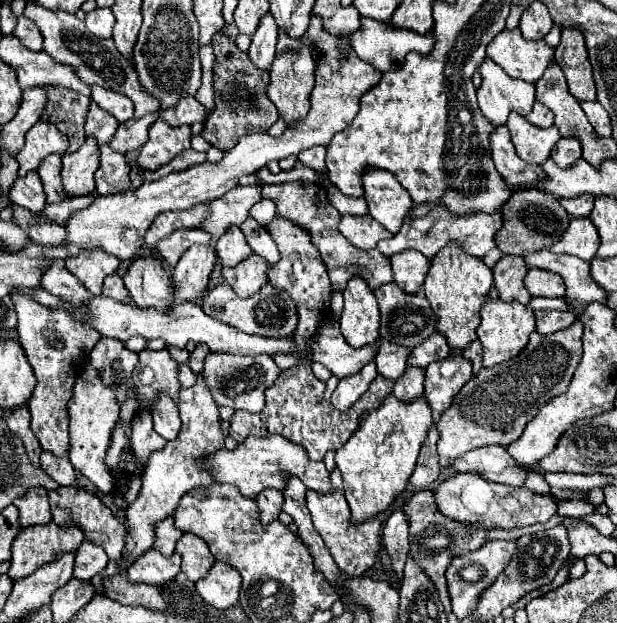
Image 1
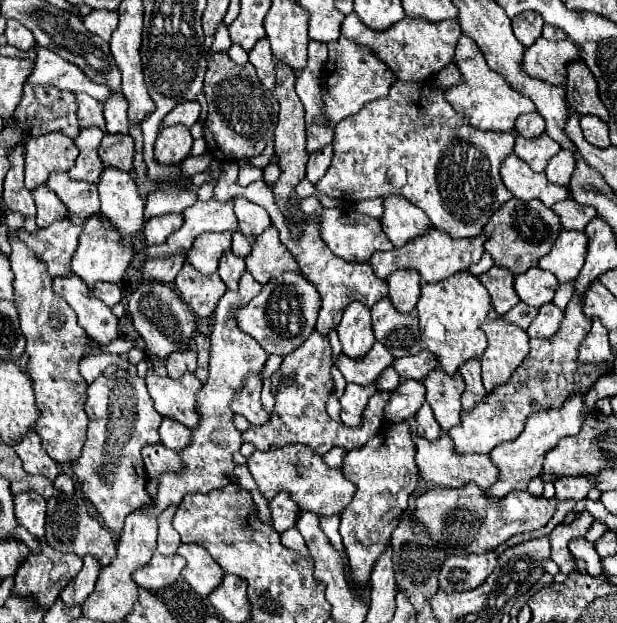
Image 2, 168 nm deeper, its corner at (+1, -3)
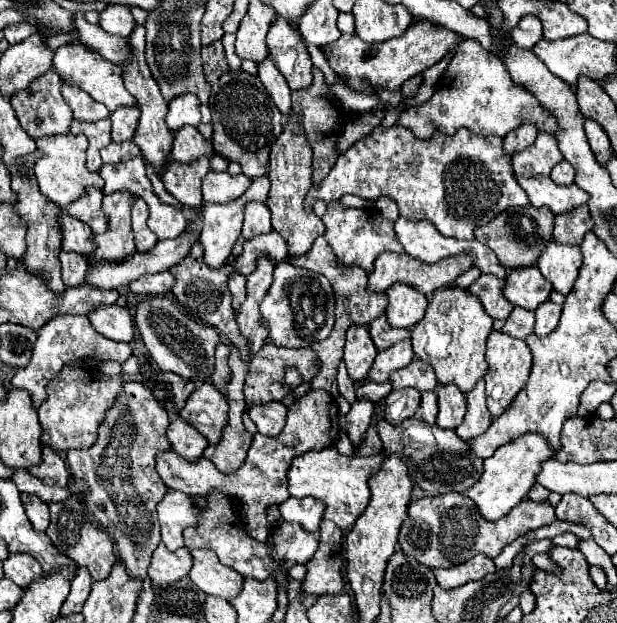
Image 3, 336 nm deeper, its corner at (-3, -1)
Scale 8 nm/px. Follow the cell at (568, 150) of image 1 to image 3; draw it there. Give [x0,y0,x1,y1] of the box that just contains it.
[550,161,574,185]

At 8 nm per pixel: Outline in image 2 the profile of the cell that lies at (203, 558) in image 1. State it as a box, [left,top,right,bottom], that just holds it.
[178,545,224,597]

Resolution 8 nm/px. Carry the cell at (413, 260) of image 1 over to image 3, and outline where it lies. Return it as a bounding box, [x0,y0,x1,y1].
[386,283,428,329]

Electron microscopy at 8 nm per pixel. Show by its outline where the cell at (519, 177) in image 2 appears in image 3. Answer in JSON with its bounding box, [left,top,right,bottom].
[516,175,588,215]

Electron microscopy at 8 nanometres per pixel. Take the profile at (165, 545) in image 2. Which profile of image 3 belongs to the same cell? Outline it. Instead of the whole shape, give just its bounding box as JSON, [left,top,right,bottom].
[158,489,198,551]

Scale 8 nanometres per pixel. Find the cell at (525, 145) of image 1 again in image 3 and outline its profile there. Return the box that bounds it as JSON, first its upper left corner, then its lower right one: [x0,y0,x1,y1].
[512,133,564,177]

